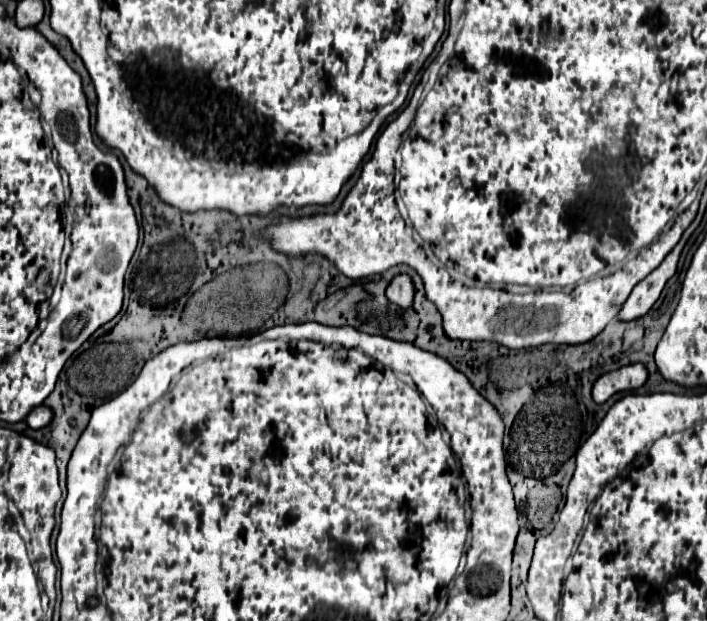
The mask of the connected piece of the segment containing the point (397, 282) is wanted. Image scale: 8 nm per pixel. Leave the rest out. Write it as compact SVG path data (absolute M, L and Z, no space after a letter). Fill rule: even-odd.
M398 275L392 279L392 283L386 289L386 297L390 303L398 305L400 309L410 309L412 301L414 301L414 287L412 281L408 279L408 275Z

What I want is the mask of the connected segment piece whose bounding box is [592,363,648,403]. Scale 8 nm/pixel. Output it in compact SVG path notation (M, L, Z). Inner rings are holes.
M642 363L620 367L620 369L604 373L596 379L594 389L592 389L592 399L596 403L604 403L618 391L632 391L632 389L642 387L646 383L646 379L648 379L648 371Z

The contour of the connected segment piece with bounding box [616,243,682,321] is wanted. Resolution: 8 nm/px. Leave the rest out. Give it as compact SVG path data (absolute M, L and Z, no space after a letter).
M682 243L674 247L674 251L662 261L660 269L654 269L640 285L636 285L628 297L628 301L622 305L622 311L616 315L618 321L634 321L650 311L650 307L658 301L666 281L676 273L678 259L682 253Z

